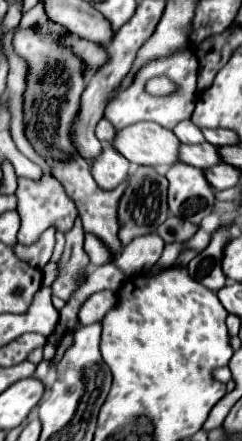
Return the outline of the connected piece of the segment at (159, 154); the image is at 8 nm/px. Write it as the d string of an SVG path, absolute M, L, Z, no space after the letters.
M137 123L117 131L113 147L131 163L169 169L179 159L177 137L157 123Z

